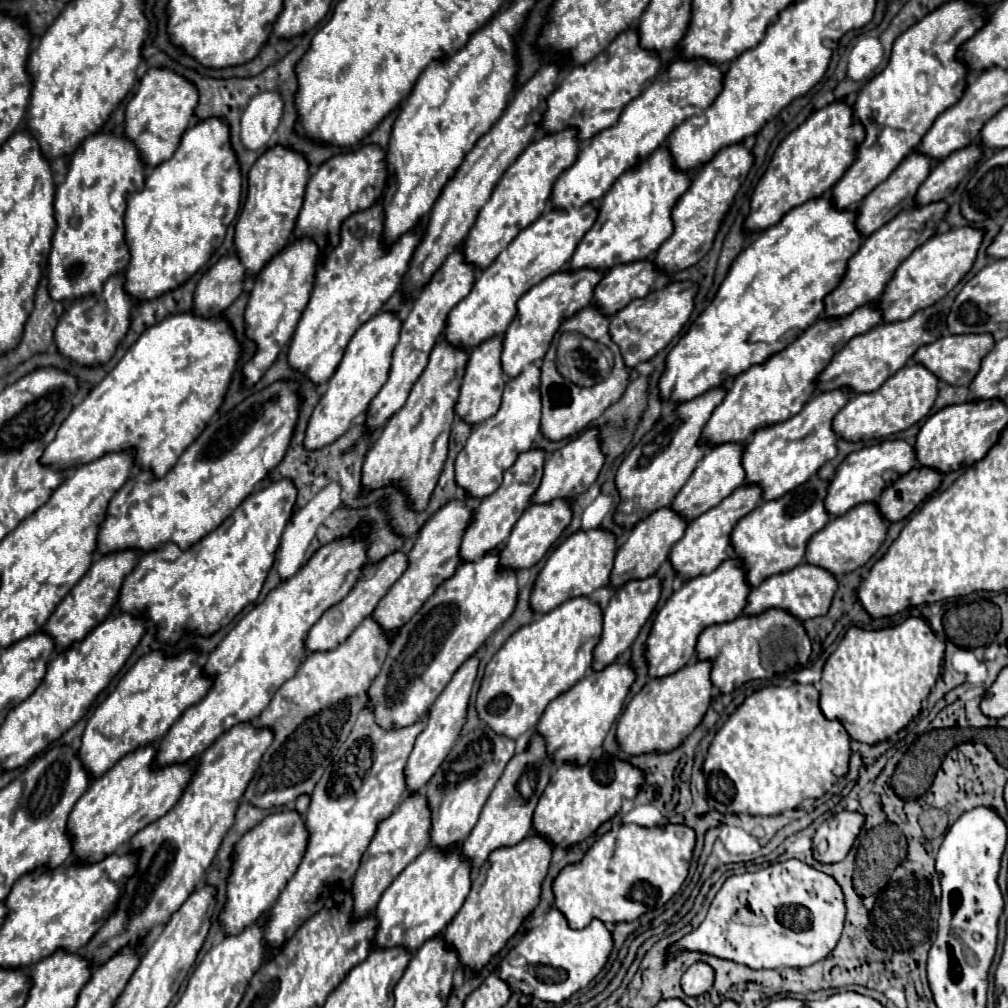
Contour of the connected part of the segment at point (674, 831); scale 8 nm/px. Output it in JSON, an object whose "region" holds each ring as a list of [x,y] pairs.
{"region":[[[630,823],[630,825],[620,825],[618,831],[610,829],[600,839],[596,839],[596,843],[584,853],[584,857],[578,863],[566,865],[560,871],[560,875],[554,879],[552,883],[552,891],[556,899],[554,905],[566,917],[572,929],[584,929],[592,919],[600,919],[602,923],[636,921],[646,911],[664,907],[664,903],[678,893],[678,889],[682,887],[688,875],[694,843],[696,843],[696,835],[686,825],[664,825],[664,827],[648,829]]]}

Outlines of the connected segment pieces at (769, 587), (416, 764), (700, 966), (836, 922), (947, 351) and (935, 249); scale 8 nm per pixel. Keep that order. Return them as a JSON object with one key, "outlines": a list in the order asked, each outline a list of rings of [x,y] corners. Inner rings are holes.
{"outlines":[[[[800,563],[794,569],[772,575],[764,579],[758,587],[754,587],[754,593],[750,593],[750,605],[746,605],[746,613],[760,613],[762,609],[778,607],[778,609],[790,609],[790,613],[794,613],[794,617],[802,621],[810,617],[818,617],[818,615],[828,613],[836,587],[838,587],[838,581],[830,571],[818,565]]],[[[472,655],[452,677],[452,681],[446,685],[446,689],[438,695],[438,699],[434,701],[434,705],[430,707],[430,719],[426,729],[418,735],[416,745],[412,749],[412,755],[408,759],[406,765],[406,783],[410,791],[418,791],[422,789],[430,777],[436,773],[436,769],[442,765],[442,761],[446,759],[446,755],[450,753],[454,741],[458,739],[466,719],[468,719],[468,701],[472,695],[472,687],[474,687],[474,679],[478,673],[478,657]]],[[[694,963],[682,975],[682,989],[688,997],[698,997],[710,991],[714,983],[714,971],[706,963]]],[[[790,859],[756,873],[728,877],[714,897],[702,925],[672,943],[666,949],[666,957],[672,959],[682,951],[700,951],[750,969],[808,967],[832,953],[844,927],[844,915],[846,909],[840,885],[814,867]],[[742,893],[746,893],[746,903],[740,899]],[[742,907],[758,921],[742,919]]],[[[968,333],[968,335],[948,335],[940,337],[938,341],[930,345],[922,345],[918,353],[914,353],[914,361],[922,363],[926,369],[930,369],[940,381],[946,381],[950,385],[970,385],[972,379],[980,371],[982,357],[994,347],[994,337],[990,333]]],[[[954,227],[942,235],[934,235],[924,245],[916,247],[908,259],[900,263],[896,269],[892,281],[886,285],[880,307],[884,311],[884,321],[904,321],[906,317],[914,315],[918,309],[926,309],[934,305],[938,299],[946,297],[960,281],[962,277],[972,269],[976,261],[976,253],[984,239],[982,227]]]]}

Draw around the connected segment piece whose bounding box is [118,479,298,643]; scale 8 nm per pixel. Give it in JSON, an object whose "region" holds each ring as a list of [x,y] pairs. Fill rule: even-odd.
{"region":[[[278,479],[264,489],[258,489],[250,497],[246,497],[240,507],[224,519],[214,531],[202,537],[188,549],[180,549],[176,543],[164,543],[154,551],[142,551],[138,555],[138,565],[124,579],[118,605],[120,611],[144,615],[158,625],[158,639],[166,643],[178,641],[178,637],[188,629],[202,635],[210,635],[220,627],[228,625],[248,603],[256,601],[260,595],[268,571],[274,565],[276,551],[284,533],[286,523],[294,511],[298,497],[298,489],[290,479]]]}

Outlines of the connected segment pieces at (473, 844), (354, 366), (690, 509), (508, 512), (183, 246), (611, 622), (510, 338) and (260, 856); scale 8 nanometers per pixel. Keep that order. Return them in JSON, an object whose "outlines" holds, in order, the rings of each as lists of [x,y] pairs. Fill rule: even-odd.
{"outlines":[[[[530,731],[528,741],[526,741],[526,749],[522,749],[518,755],[514,755],[508,761],[502,777],[498,779],[494,791],[490,793],[490,797],[488,797],[488,801],[480,813],[476,827],[472,829],[472,833],[462,843],[462,853],[466,857],[470,857],[470,861],[474,865],[472,877],[476,877],[478,867],[488,859],[488,855],[494,849],[516,845],[518,841],[522,841],[532,831],[534,805],[538,803],[538,797],[544,793],[554,767],[556,767],[556,761],[548,755],[546,739],[540,733]]],[[[380,311],[354,333],[336,373],[328,381],[326,393],[322,395],[320,403],[316,405],[316,409],[308,421],[306,441],[304,441],[306,449],[320,449],[324,445],[334,443],[340,435],[344,435],[350,429],[350,423],[358,415],[368,411],[370,401],[378,395],[378,391],[388,381],[392,351],[396,347],[400,329],[402,329],[402,321],[396,317],[396,313]]],[[[722,443],[722,445],[710,447],[704,459],[696,465],[692,475],[688,477],[686,485],[676,495],[672,509],[680,511],[684,519],[692,521],[694,517],[706,513],[706,509],[712,509],[714,505],[718,505],[718,501],[722,501],[726,493],[732,493],[738,485],[746,481],[746,471],[742,467],[742,455],[744,455],[744,443]]],[[[528,449],[528,451],[520,453],[516,463],[504,473],[502,485],[492,495],[484,497],[480,501],[480,505],[476,507],[476,515],[472,519],[472,525],[464,533],[464,541],[460,547],[462,561],[478,561],[478,557],[488,553],[490,549],[500,547],[510,537],[516,521],[530,507],[532,497],[534,497],[534,493],[542,481],[544,461],[546,461],[544,449]]],[[[220,117],[198,121],[182,135],[176,153],[168,161],[154,167],[146,175],[144,189],[140,193],[134,193],[128,201],[124,223],[132,259],[126,269],[126,291],[142,301],[158,297],[174,289],[174,285],[182,285],[186,277],[192,277],[210,259],[214,245],[224,239],[228,225],[238,215],[240,199],[242,199],[242,171],[230,143],[228,123],[222,121]]],[[[650,575],[646,579],[632,579],[624,583],[610,599],[608,607],[604,609],[604,629],[598,647],[594,649],[594,669],[602,669],[612,663],[618,655],[622,655],[638,637],[642,625],[652,615],[662,591],[662,579],[658,575]]],[[[576,269],[576,271],[558,271],[548,275],[542,283],[534,285],[522,299],[518,301],[518,313],[514,321],[510,323],[508,331],[504,333],[504,351],[502,351],[502,369],[506,375],[516,377],[528,363],[540,361],[548,347],[552,337],[558,331],[558,325],[572,317],[578,309],[584,309],[594,301],[594,289],[602,281],[604,273],[598,269]]],[[[278,811],[268,815],[262,823],[258,823],[252,831],[248,831],[234,849],[234,865],[228,877],[228,895],[226,905],[220,915],[222,927],[226,933],[238,933],[244,927],[252,925],[262,913],[266,913],[282,889],[296,873],[306,847],[310,833],[306,829],[306,821],[298,811]]]]}

